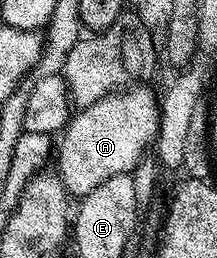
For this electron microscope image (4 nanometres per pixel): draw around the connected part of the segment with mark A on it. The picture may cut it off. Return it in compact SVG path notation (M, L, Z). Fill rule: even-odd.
M145 83L108 93L99 103L74 112L60 134L61 142L55 145L55 172L65 184L66 194L80 199L115 175L132 174L142 164L145 148L156 142L160 118L158 94L153 94Z

